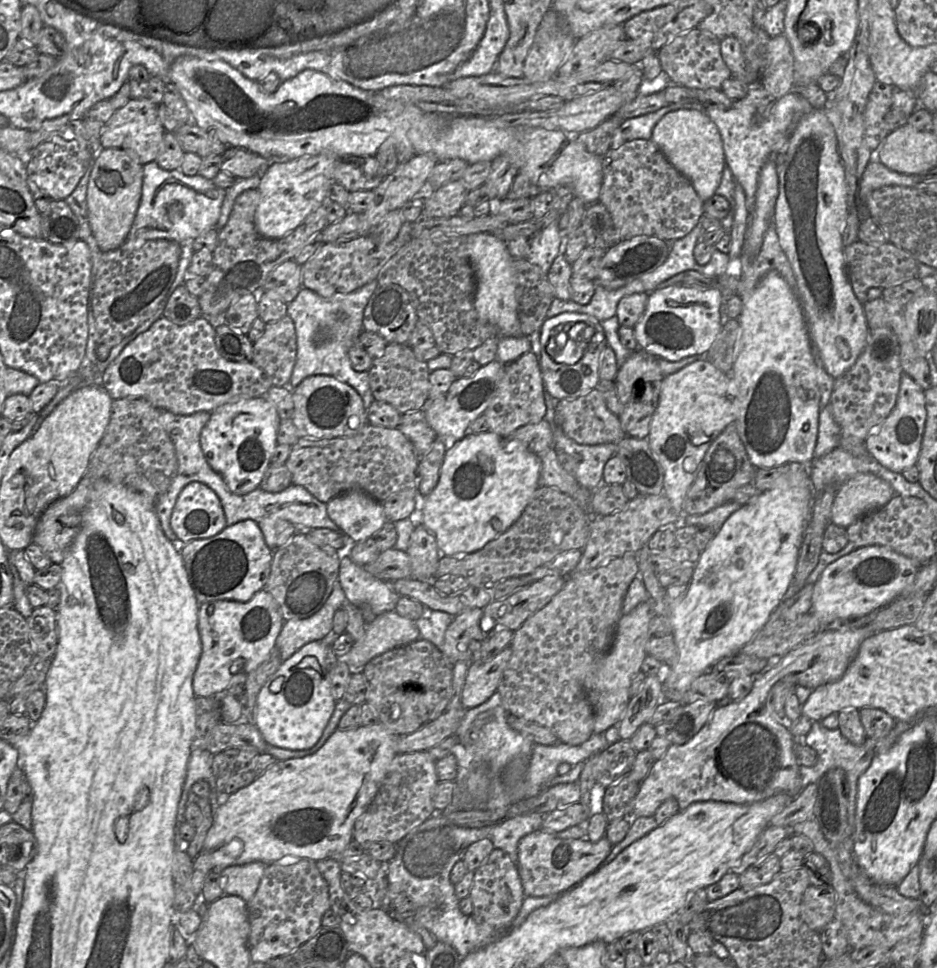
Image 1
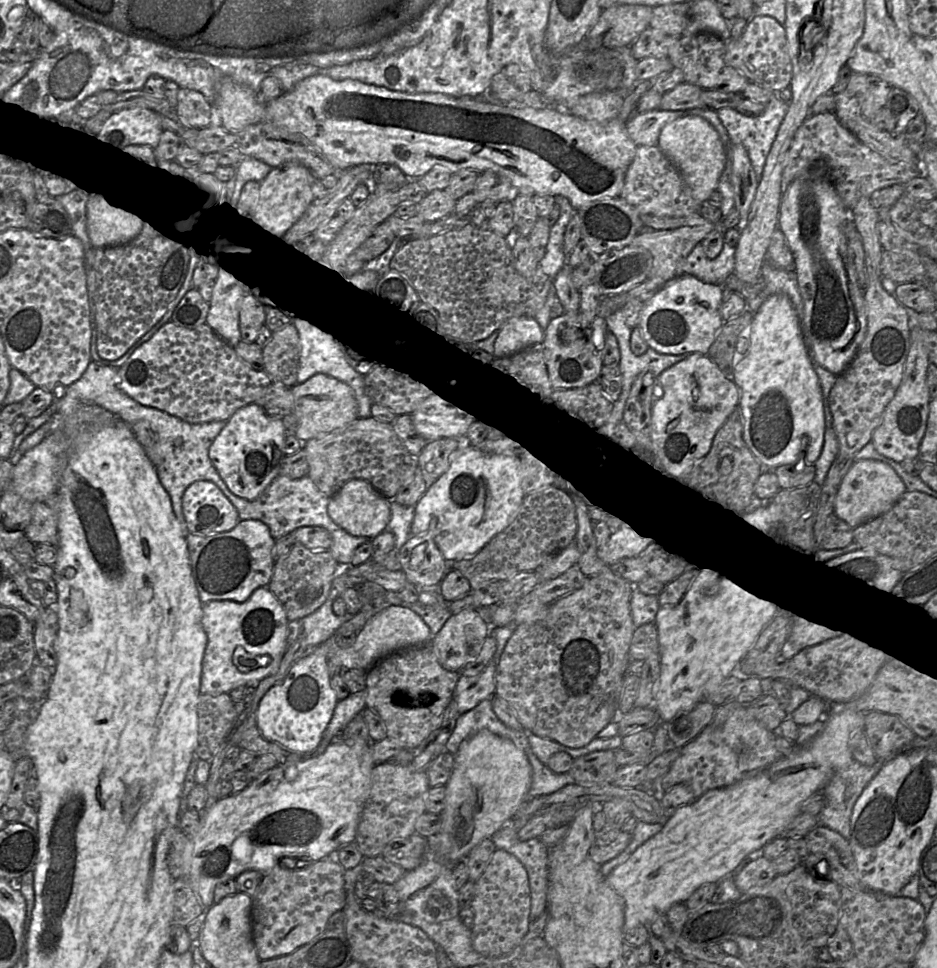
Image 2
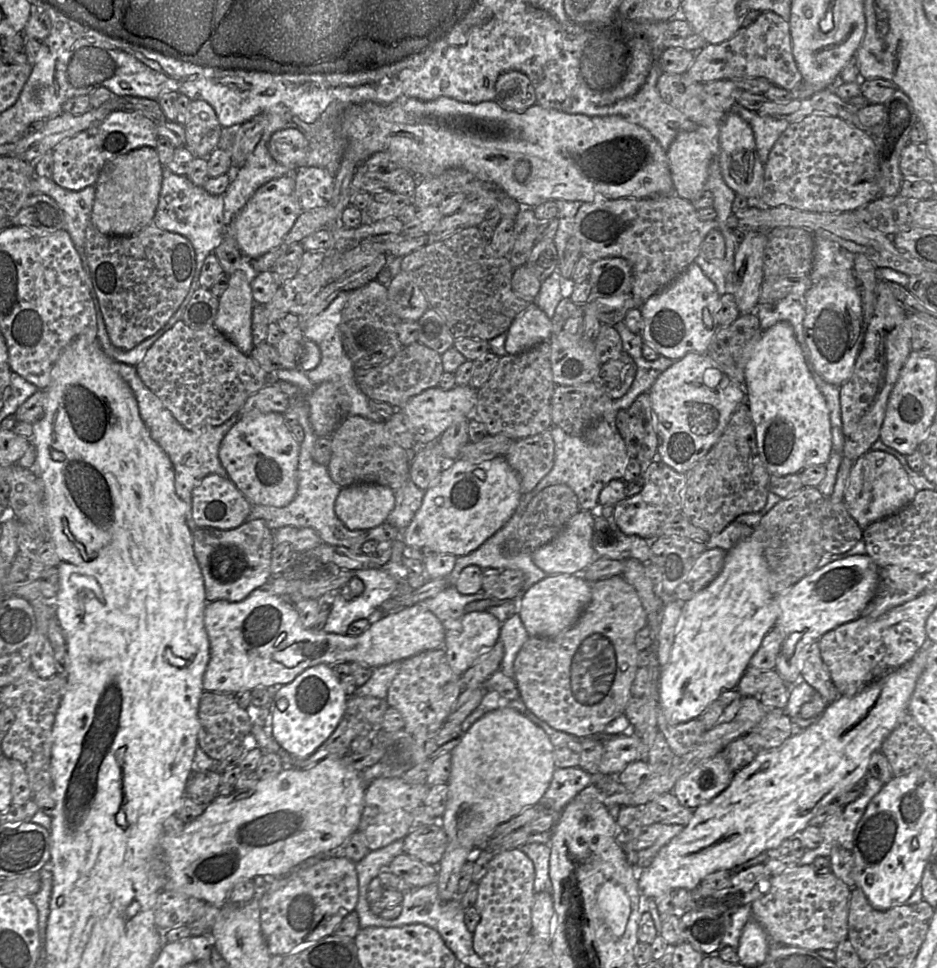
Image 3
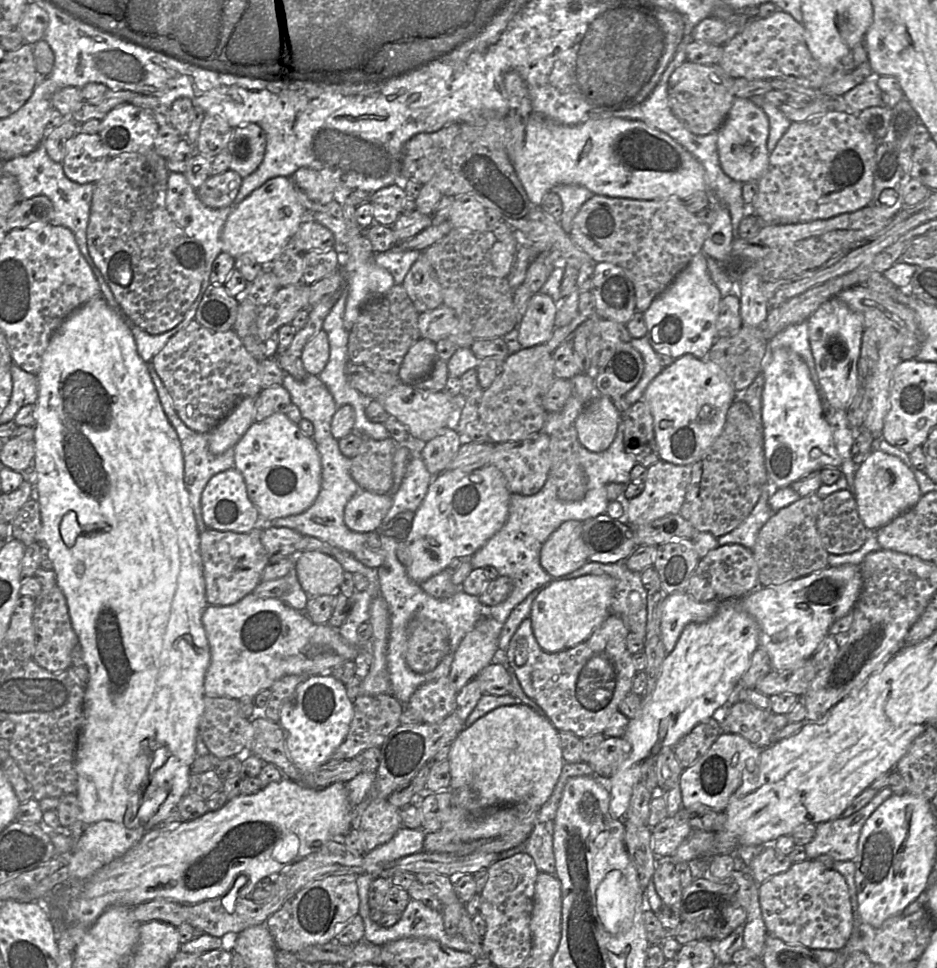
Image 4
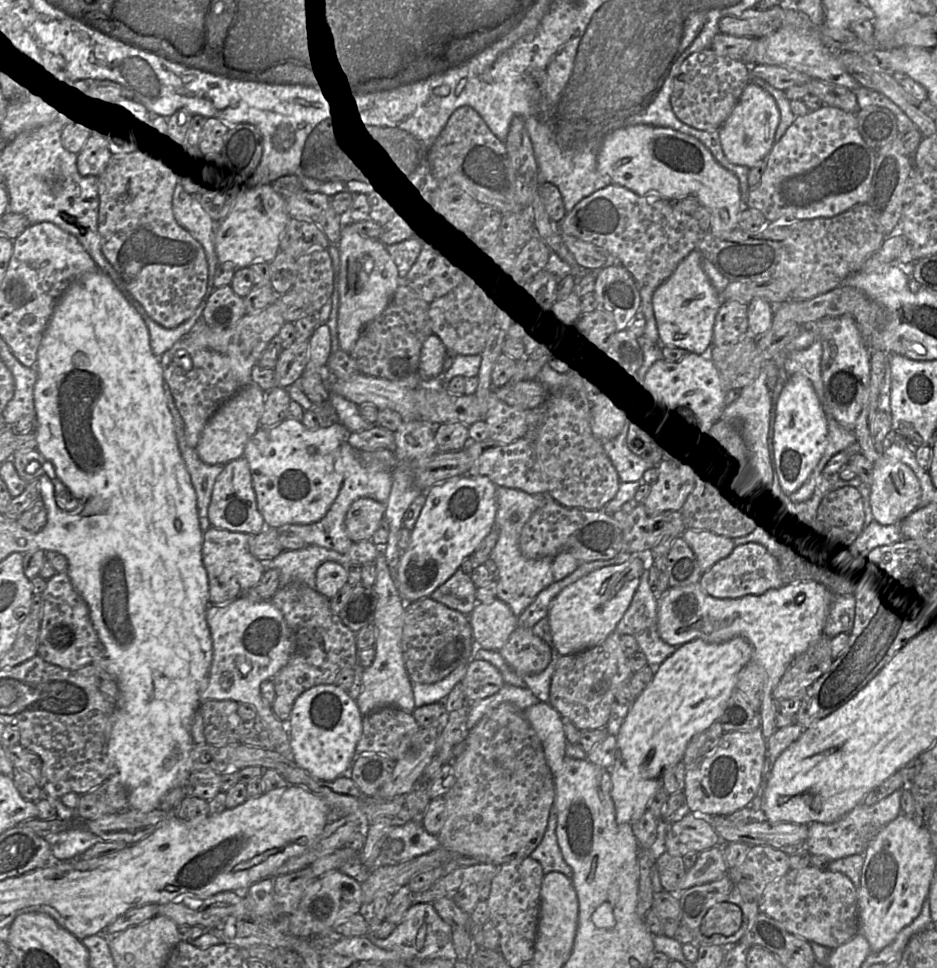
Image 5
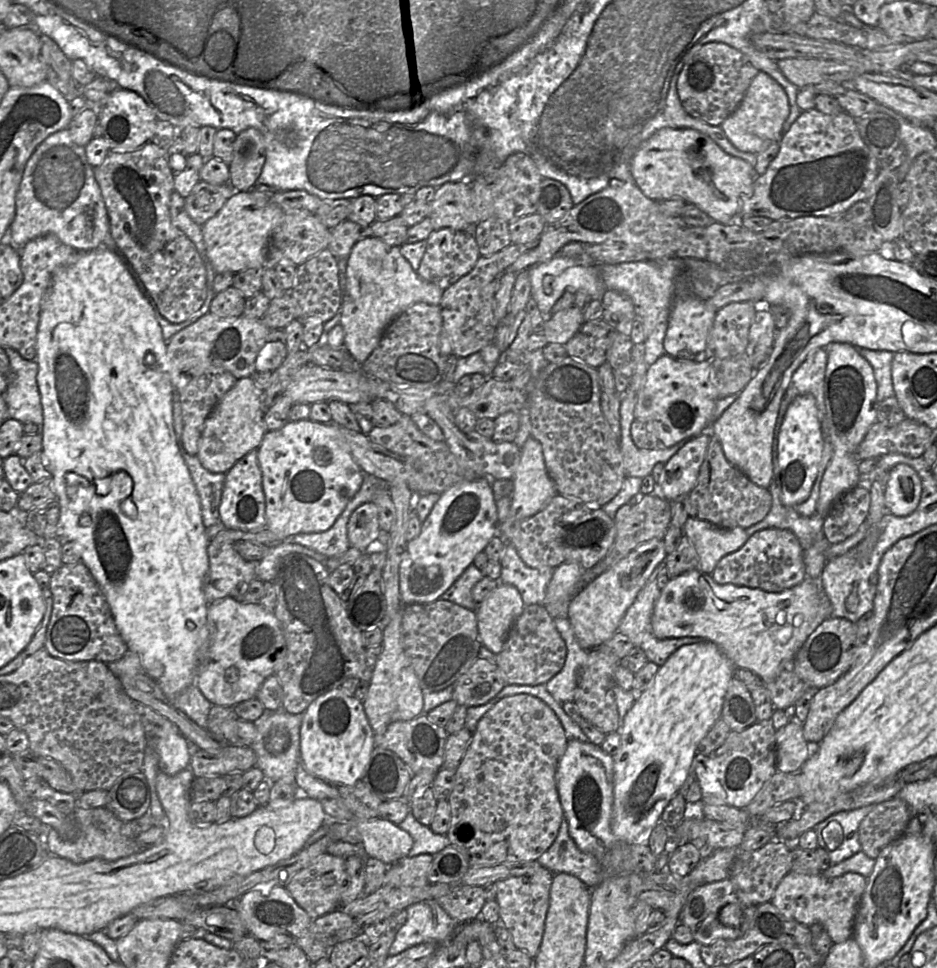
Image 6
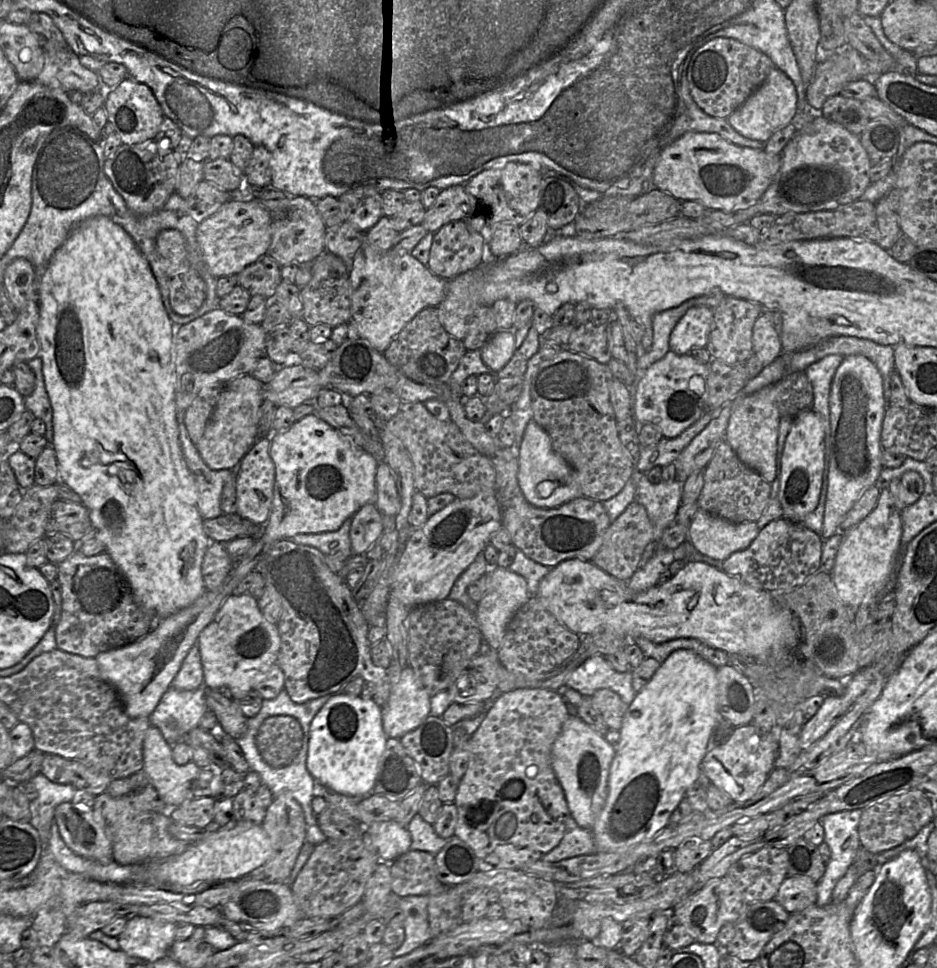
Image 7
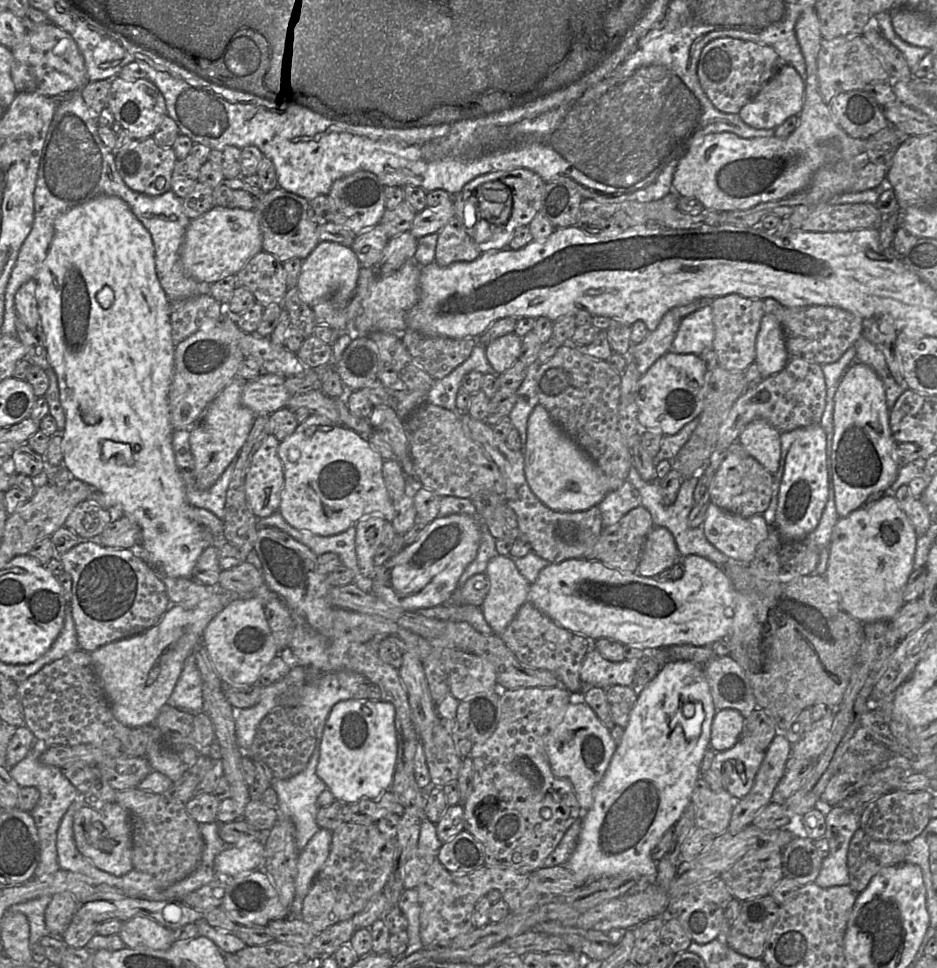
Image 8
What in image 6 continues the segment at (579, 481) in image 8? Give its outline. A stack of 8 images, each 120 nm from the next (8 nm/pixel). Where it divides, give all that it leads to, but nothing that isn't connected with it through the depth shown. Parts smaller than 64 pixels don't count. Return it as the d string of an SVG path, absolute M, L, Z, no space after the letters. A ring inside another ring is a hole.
M530 436L521 447L513 478L513 493L506 520L517 522L543 510L556 496L557 489L543 458L542 446Z

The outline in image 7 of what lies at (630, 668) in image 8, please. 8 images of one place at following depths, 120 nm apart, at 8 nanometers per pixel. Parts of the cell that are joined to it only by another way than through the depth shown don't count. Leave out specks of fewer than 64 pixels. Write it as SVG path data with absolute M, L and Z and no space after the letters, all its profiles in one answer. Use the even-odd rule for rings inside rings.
M602 655L586 659L565 679L564 687L571 687L582 696L591 696L598 689L616 692L627 705L636 693L632 687L632 671L617 672Z

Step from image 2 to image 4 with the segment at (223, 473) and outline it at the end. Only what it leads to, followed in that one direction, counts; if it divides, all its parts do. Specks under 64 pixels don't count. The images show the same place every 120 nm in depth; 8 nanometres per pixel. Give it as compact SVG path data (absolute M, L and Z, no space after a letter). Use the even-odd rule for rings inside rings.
M275 413L254 422L234 447L234 468L243 476L250 501L266 521L292 516L306 511L321 489L321 458L312 437L305 436L285 413Z

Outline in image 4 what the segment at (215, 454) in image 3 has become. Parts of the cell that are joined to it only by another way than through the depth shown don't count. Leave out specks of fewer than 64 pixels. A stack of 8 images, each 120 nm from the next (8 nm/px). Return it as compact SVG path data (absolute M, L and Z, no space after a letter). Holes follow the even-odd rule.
M149 365L149 372L157 391L163 411L179 438L184 464L184 484L189 494L190 504L193 509L197 529L199 533L201 533L208 528L202 517L202 492L208 481L214 475L234 467L234 448L230 448L220 455L212 454L208 447L209 433L198 433L184 424L174 408L171 395L169 394L163 381L161 380L155 369L151 365Z

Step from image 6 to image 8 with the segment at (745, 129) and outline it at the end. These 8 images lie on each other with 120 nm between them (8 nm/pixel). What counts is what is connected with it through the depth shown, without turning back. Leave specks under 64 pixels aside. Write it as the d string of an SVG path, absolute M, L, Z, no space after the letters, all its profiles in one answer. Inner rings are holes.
M785 65L738 115L753 128L775 129L787 118L800 114L804 93L805 81L793 66Z

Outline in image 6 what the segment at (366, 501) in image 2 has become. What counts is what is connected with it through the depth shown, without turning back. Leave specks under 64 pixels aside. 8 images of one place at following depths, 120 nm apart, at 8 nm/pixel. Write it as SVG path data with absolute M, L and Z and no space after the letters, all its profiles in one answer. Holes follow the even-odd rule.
M373 502L357 507L347 523L347 537L350 545L362 552L375 542L380 534L379 512Z

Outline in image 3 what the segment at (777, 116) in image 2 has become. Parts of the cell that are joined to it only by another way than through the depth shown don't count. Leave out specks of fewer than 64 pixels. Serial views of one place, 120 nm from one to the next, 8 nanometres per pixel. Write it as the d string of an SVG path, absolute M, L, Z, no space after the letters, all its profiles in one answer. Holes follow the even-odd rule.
M737 104L733 106L731 111L737 113L752 128L757 154L762 164L765 164L771 149L789 126L789 122L760 116L756 111L745 109Z

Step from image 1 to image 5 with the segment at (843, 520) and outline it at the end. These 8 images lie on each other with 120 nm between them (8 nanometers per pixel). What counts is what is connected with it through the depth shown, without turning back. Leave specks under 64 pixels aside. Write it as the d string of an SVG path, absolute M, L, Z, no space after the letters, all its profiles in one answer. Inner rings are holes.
M885 455L873 464L870 504L874 520L883 525L899 524L919 507L920 500L919 481L908 465Z

